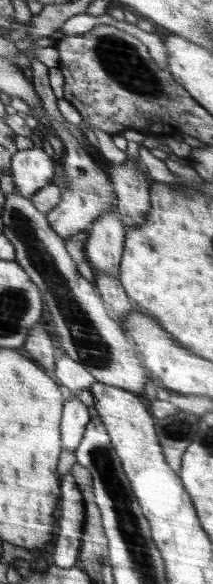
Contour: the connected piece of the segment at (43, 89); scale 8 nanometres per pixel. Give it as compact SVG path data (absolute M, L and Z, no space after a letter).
M34 58L34 83L38 93L42 96L44 107L47 109L48 116L53 120L53 128L57 130L58 135L63 140L64 148L66 150L66 160L63 166L65 176L70 180L70 189L64 192L63 200L48 213L49 220L53 228L67 240L78 235L80 232L86 231L96 224L104 214L113 212L116 208L116 201L118 202L118 195L113 183L111 173L105 172L103 168L99 167L99 158L92 152L88 151L82 142L73 136L70 128L66 126L68 120L61 112L61 99L54 89L54 85L50 80L50 68L47 64L43 64L39 58Z

